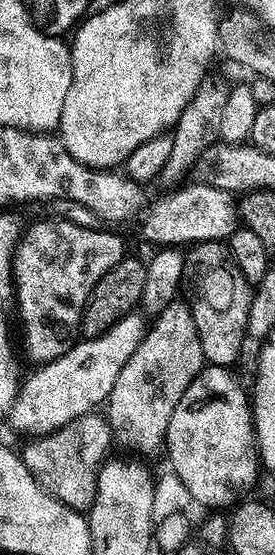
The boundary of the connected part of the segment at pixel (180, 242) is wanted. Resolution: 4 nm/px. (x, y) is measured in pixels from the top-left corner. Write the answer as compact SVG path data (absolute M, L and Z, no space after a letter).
M191 185L164 194L139 211L138 219L144 239L161 247L192 246L201 242L225 241L237 229L238 212L233 195L213 186Z

